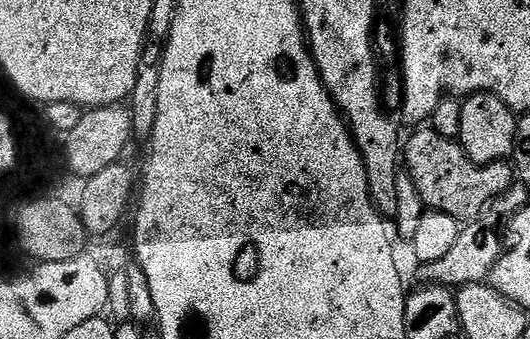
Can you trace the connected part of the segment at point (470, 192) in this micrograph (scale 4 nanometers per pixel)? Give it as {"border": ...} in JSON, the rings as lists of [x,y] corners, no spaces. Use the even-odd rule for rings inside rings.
{"border":[[[430,127],[419,129],[405,141],[405,169],[415,181],[424,206],[436,213],[456,217],[460,223],[475,220],[513,183],[510,164],[478,165],[470,161],[458,140],[443,137]]]}

